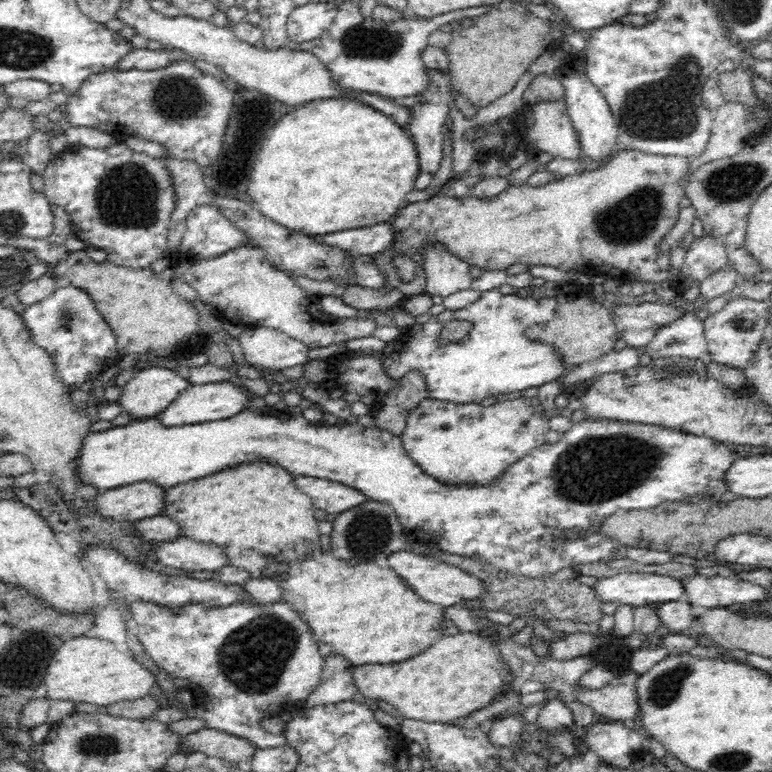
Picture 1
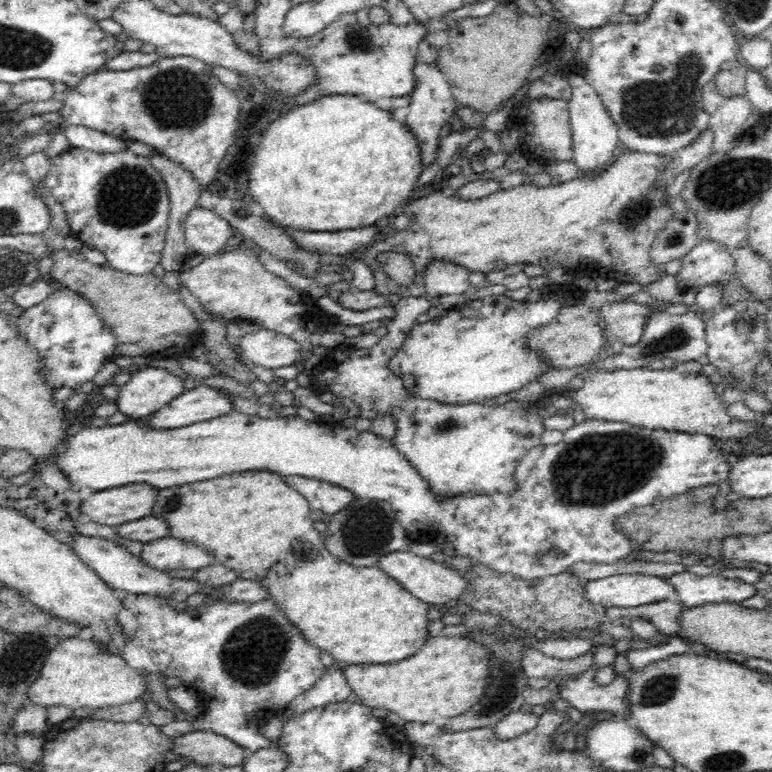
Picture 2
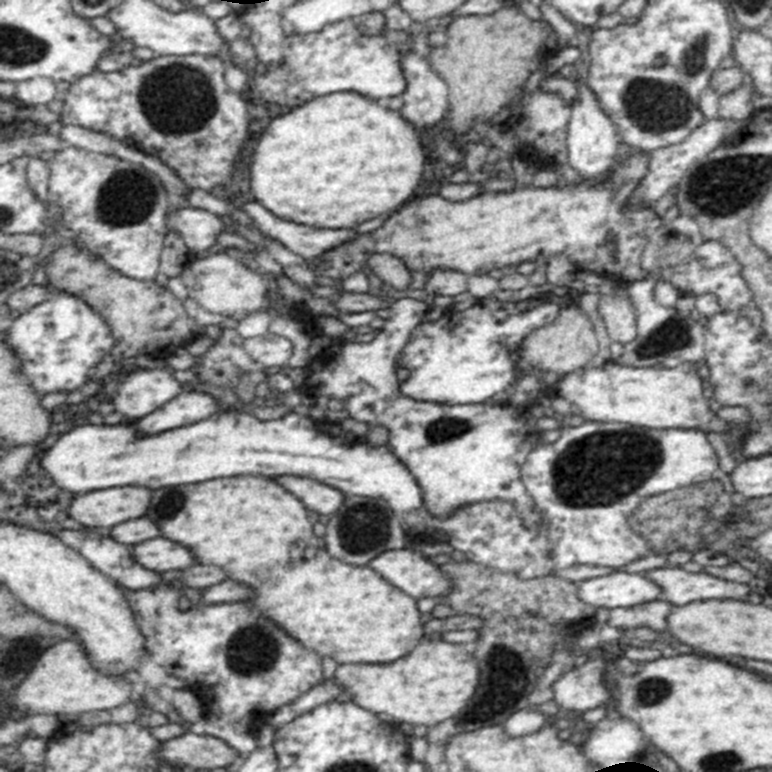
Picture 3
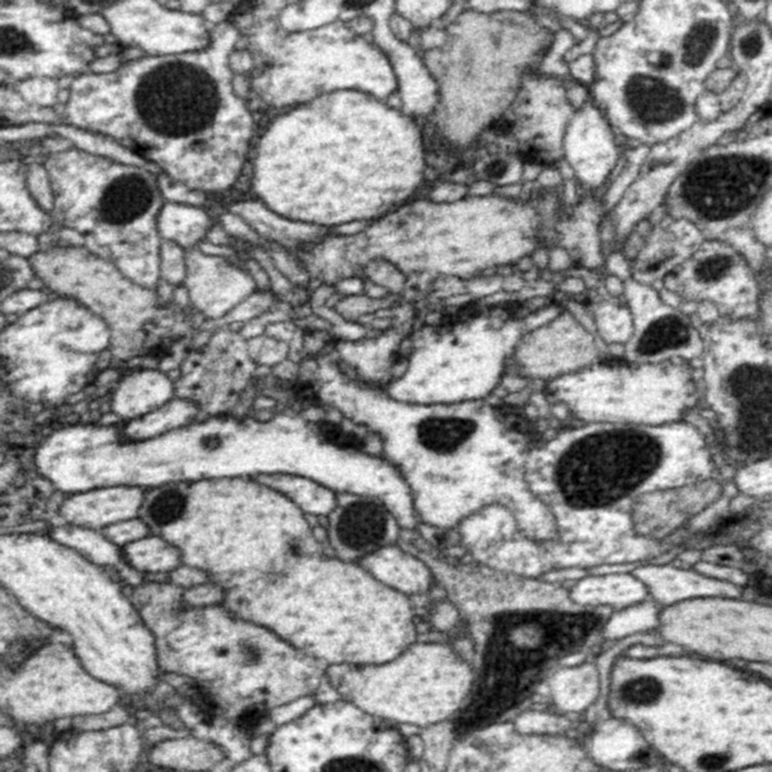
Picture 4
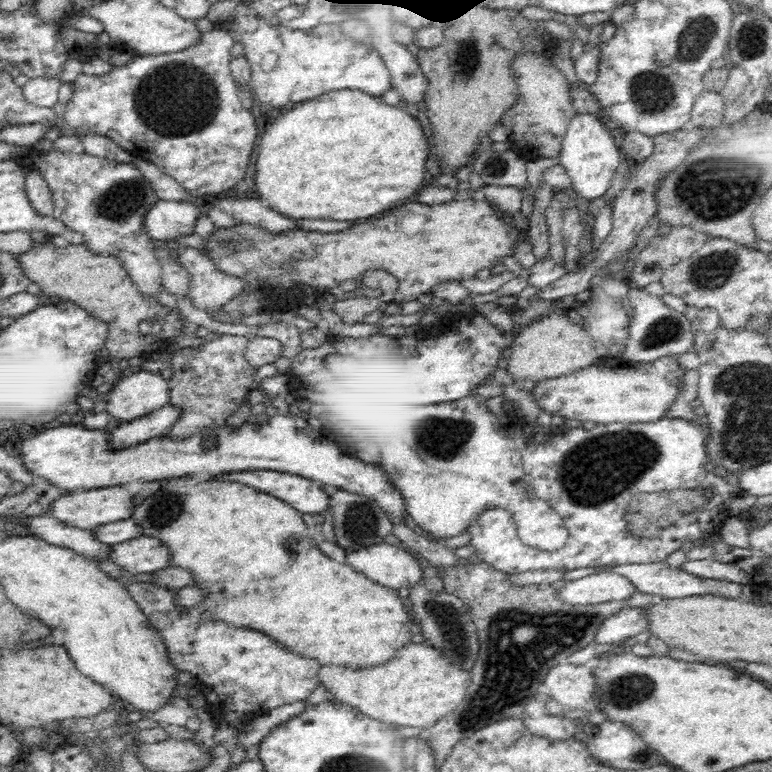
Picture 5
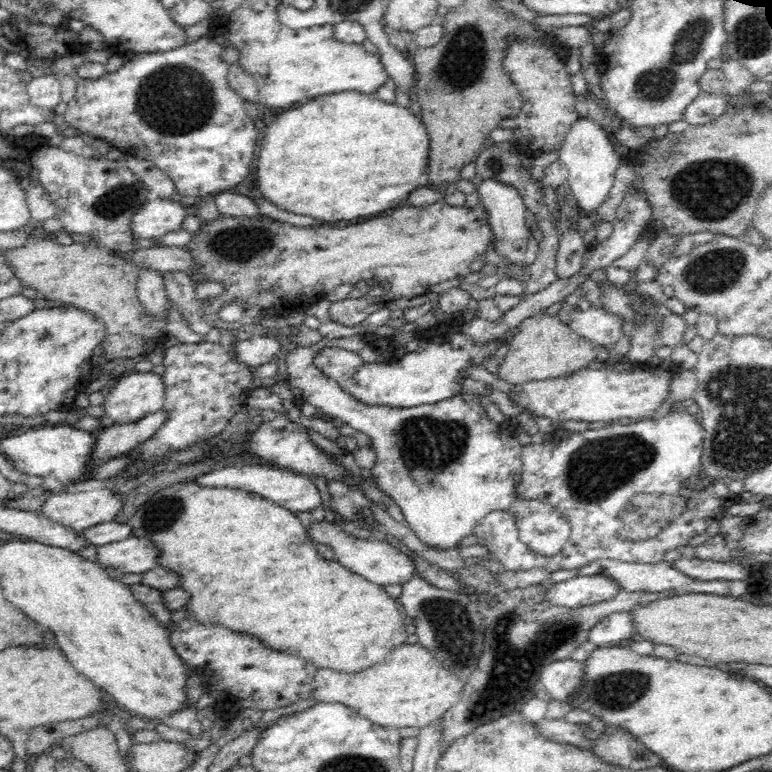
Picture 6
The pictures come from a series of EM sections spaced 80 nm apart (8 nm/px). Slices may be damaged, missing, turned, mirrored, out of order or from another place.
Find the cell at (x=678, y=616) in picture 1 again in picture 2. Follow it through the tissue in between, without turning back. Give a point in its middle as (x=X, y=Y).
(x=664, y=614)

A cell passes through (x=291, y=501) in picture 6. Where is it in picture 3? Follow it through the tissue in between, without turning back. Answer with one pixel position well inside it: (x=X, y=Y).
(x=324, y=500)

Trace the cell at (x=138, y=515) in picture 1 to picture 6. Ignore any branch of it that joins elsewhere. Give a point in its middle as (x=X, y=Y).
(x=78, y=511)

